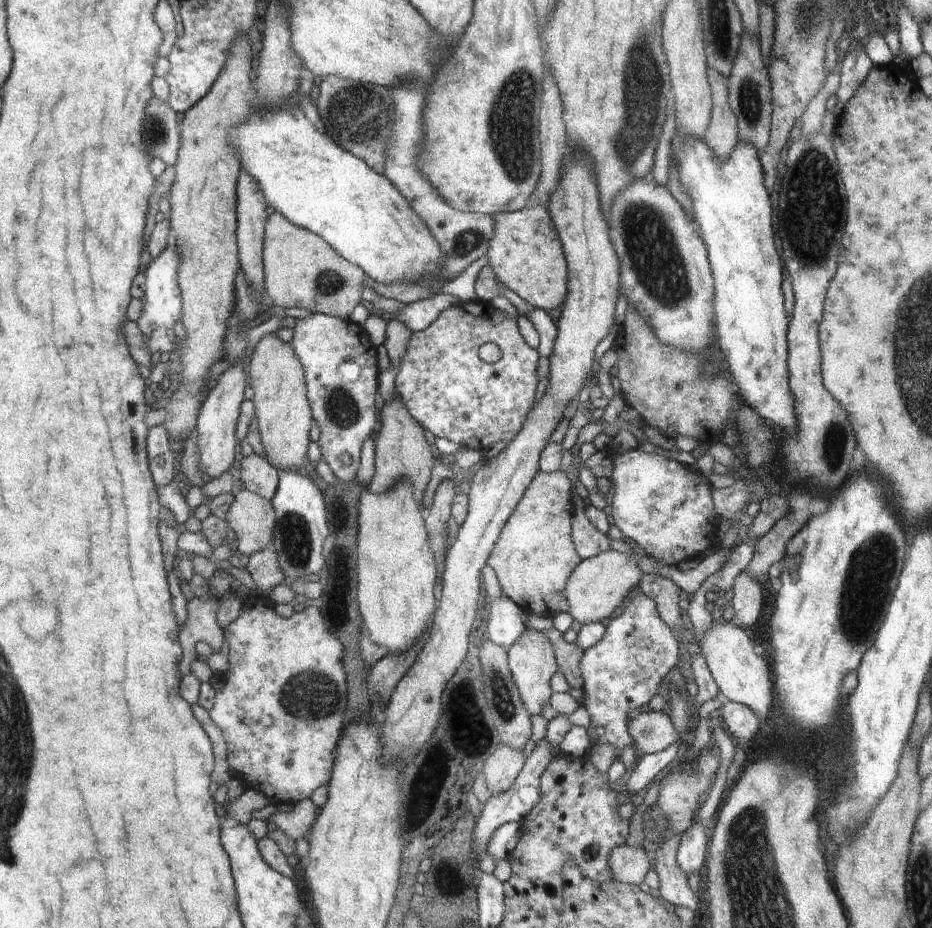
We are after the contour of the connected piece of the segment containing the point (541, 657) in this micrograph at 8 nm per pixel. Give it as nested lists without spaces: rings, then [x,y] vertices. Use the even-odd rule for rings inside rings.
[[[524,624],[523,631],[506,651],[507,663],[510,665],[512,676],[519,688],[525,707],[532,717],[540,715],[542,706],[549,702],[548,698],[553,693],[550,690],[550,678],[556,672],[556,658],[554,658],[555,649],[551,640],[545,635],[544,631],[527,627]]]

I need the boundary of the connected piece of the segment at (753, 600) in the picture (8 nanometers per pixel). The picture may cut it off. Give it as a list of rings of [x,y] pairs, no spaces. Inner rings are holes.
[[[746,571],[733,580],[733,585],[728,589],[733,591],[732,606],[736,612],[735,622],[740,622],[742,627],[750,627],[758,620],[762,608],[762,582],[758,582]]]

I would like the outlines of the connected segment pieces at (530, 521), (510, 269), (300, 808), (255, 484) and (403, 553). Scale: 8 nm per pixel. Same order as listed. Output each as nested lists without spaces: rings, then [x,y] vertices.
[[[560,469],[551,473],[539,470],[488,559],[487,565],[497,574],[503,594],[526,613],[553,617],[559,612],[569,612],[564,590],[572,572],[582,562],[571,536],[574,504],[570,486],[568,476]]]
[[[530,205],[509,213],[494,213],[496,228],[487,252],[488,264],[498,280],[532,304],[555,315],[566,302],[567,271],[563,243],[552,220],[550,210],[544,205]]]
[[[301,800],[294,804],[289,813],[276,811],[267,822],[274,821],[283,831],[286,831],[296,842],[310,832],[316,820],[316,808],[312,800]]]
[[[256,453],[244,458],[242,482],[250,492],[271,501],[279,486],[279,469]]]
[[[408,477],[398,479],[381,493],[361,494],[358,503],[359,531],[357,534],[357,601],[363,618],[363,627],[369,630],[370,638],[389,648],[389,653],[403,653],[428,631],[427,624],[434,620],[436,598],[437,560],[432,552],[431,541],[420,508],[413,496],[413,484]]]

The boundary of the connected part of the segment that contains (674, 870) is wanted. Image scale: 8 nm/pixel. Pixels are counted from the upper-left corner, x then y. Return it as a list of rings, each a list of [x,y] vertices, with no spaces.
[[[682,833],[664,838],[662,844],[655,850],[654,870],[659,876],[661,899],[668,904],[681,908],[698,908],[698,900],[688,885],[687,874],[680,868],[677,861],[677,850]]]

